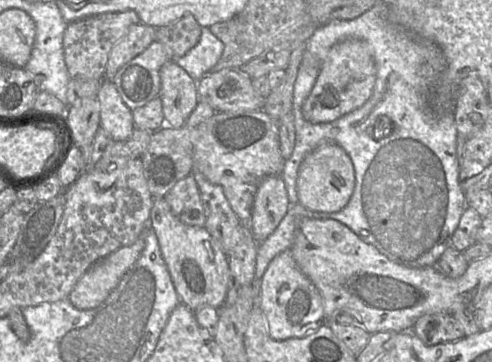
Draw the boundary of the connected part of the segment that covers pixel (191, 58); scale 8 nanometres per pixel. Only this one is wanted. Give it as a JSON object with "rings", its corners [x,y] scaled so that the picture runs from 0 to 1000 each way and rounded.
{"rings":[[[411,75],[402,119],[376,152],[352,163],[396,221],[404,221],[441,177],[455,138],[453,119],[423,75]]]}

